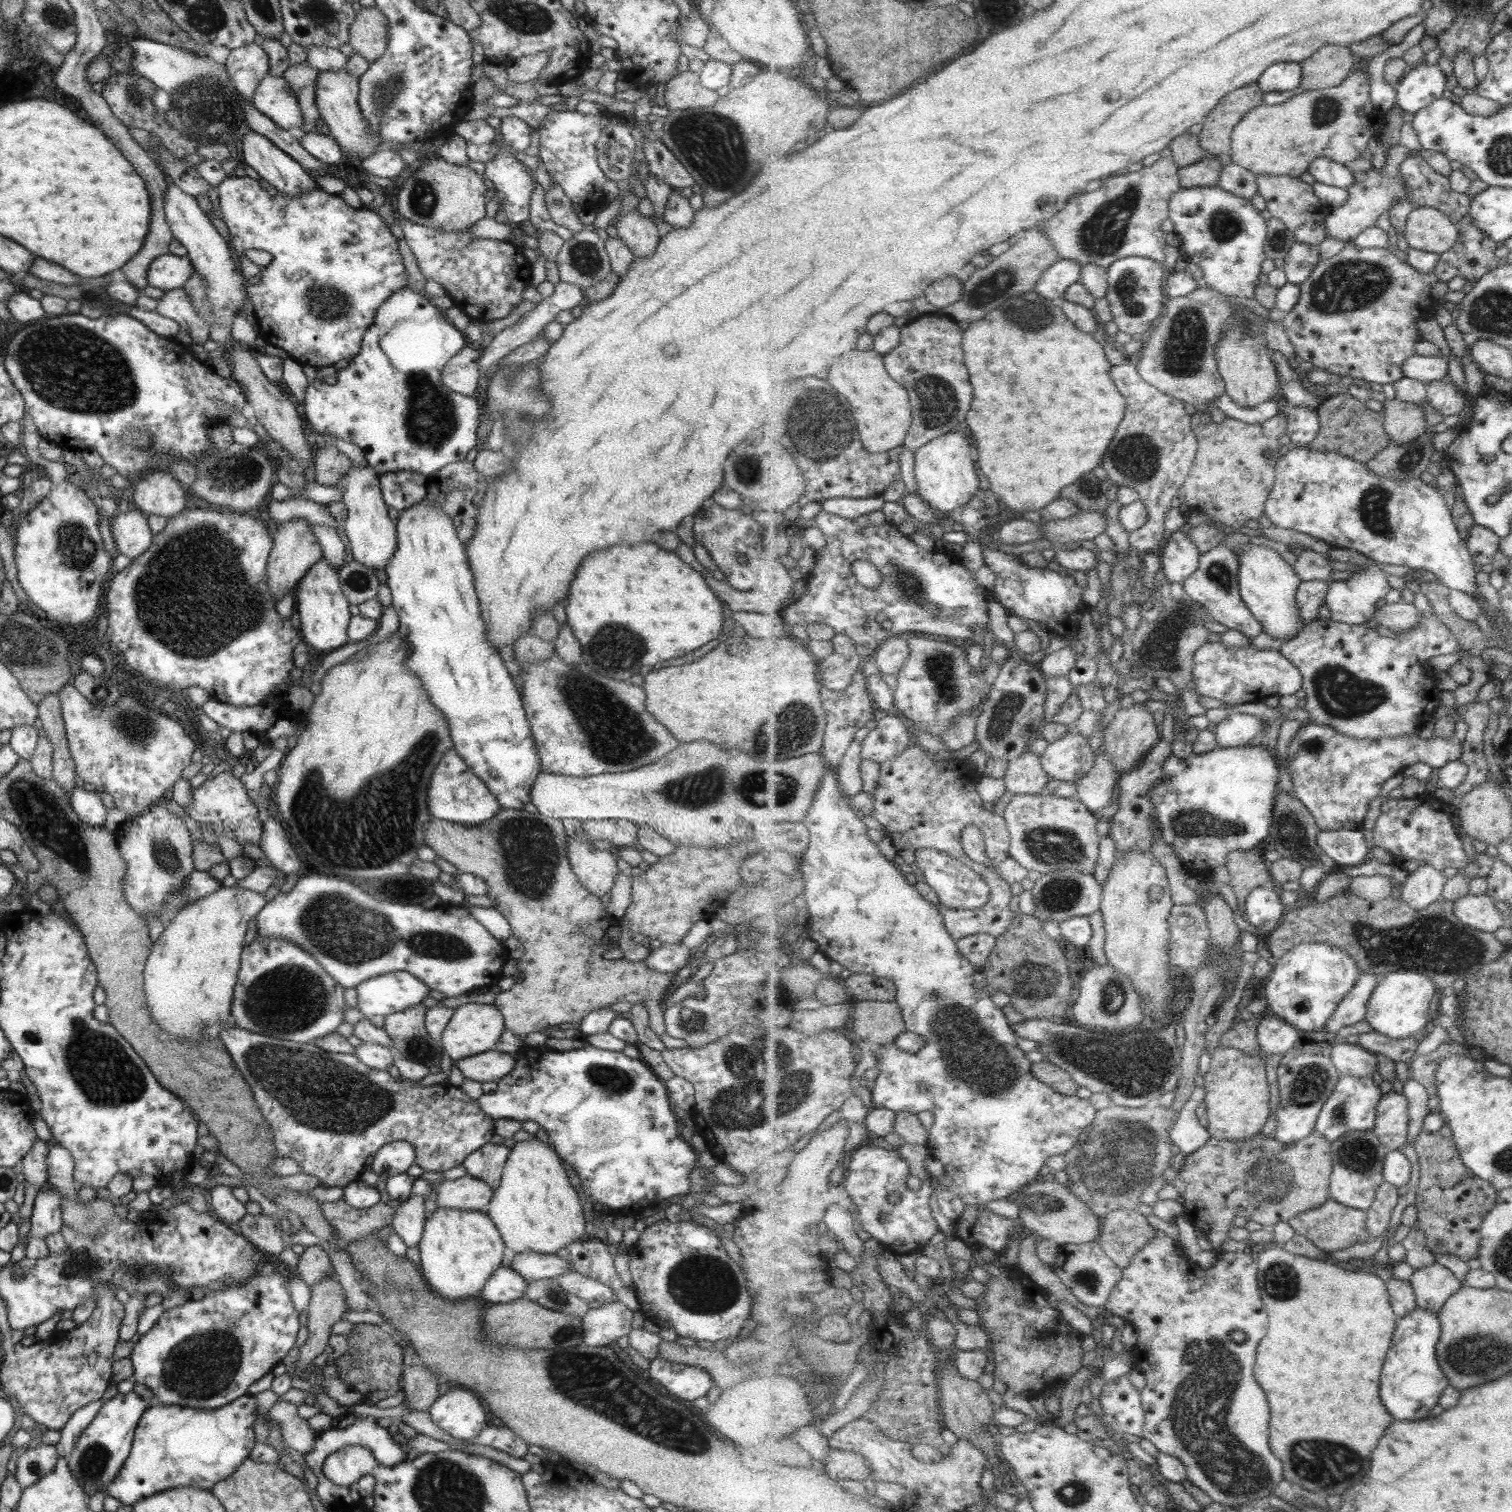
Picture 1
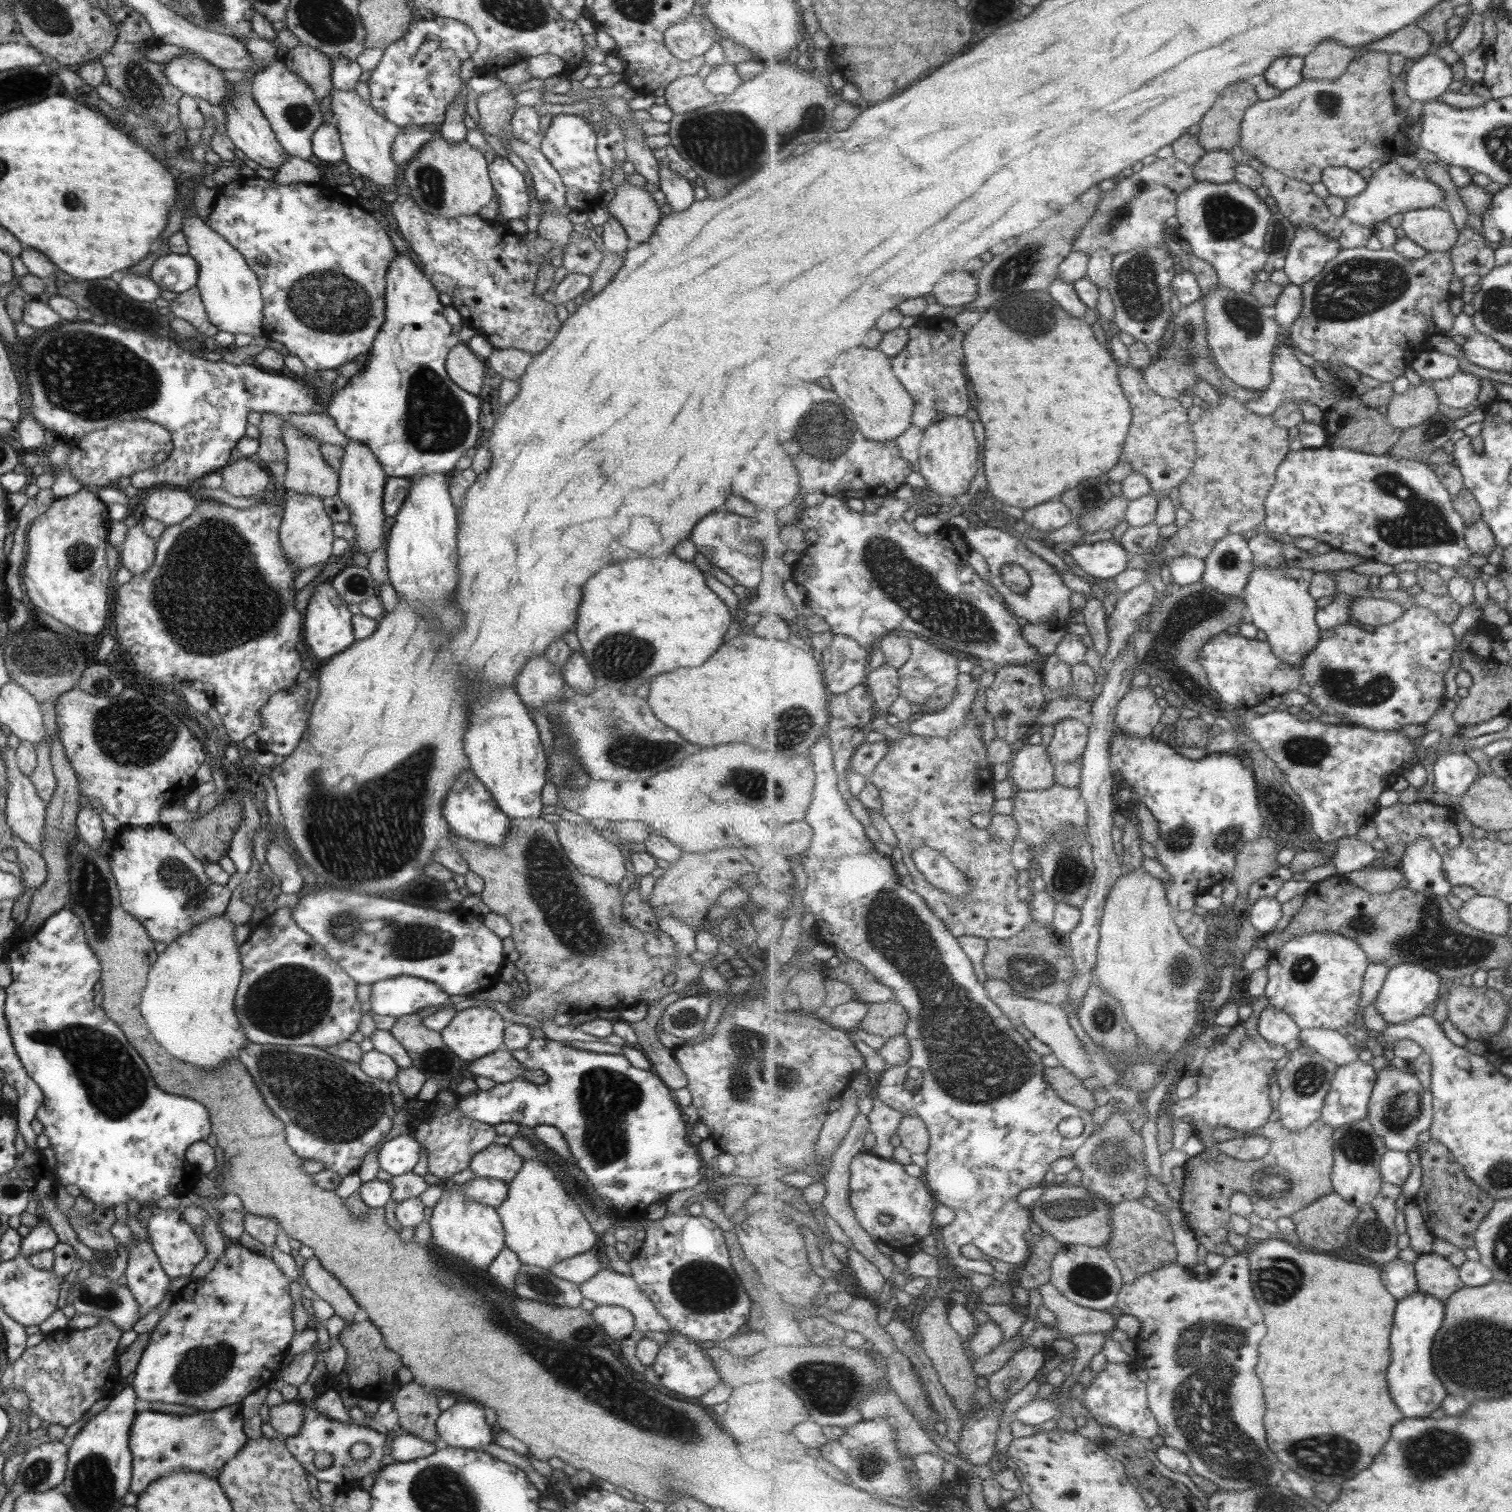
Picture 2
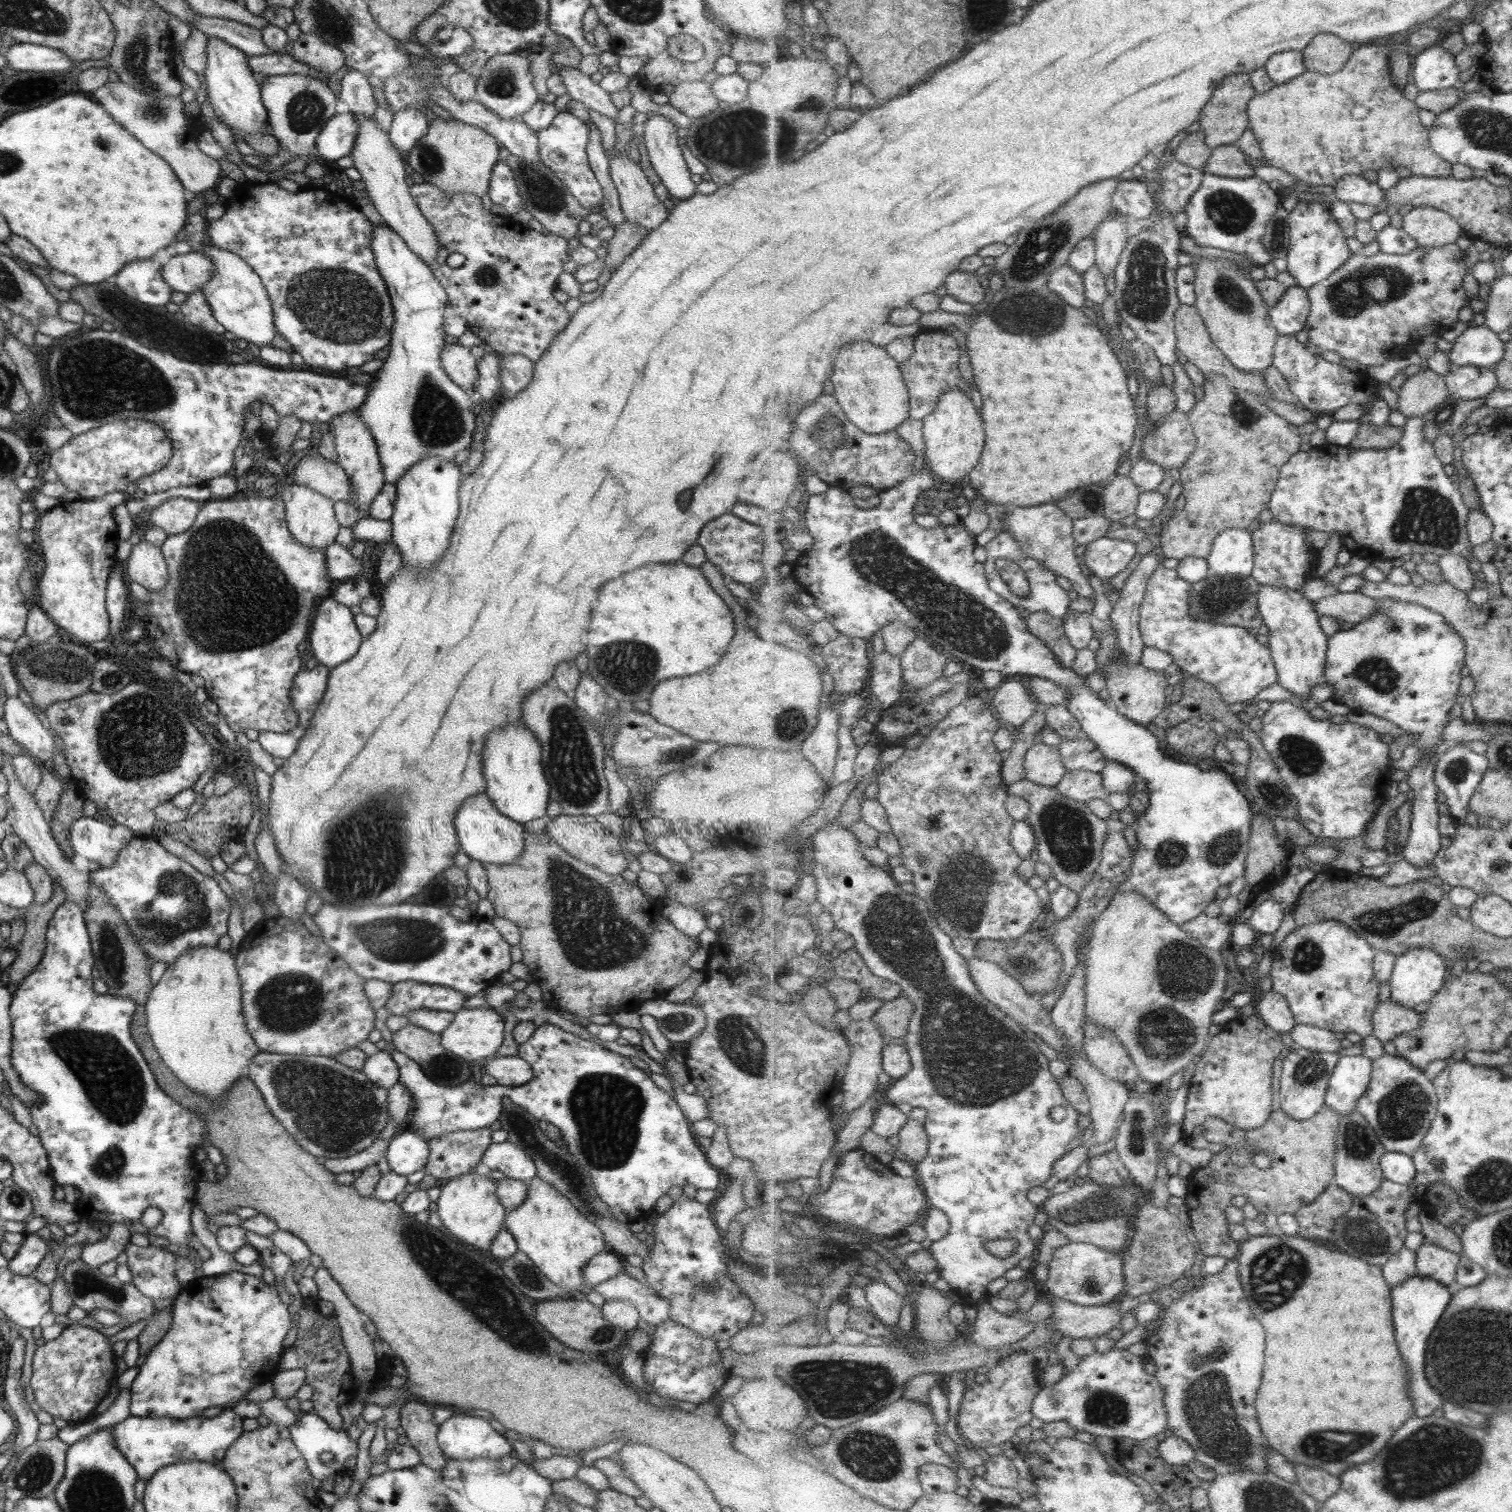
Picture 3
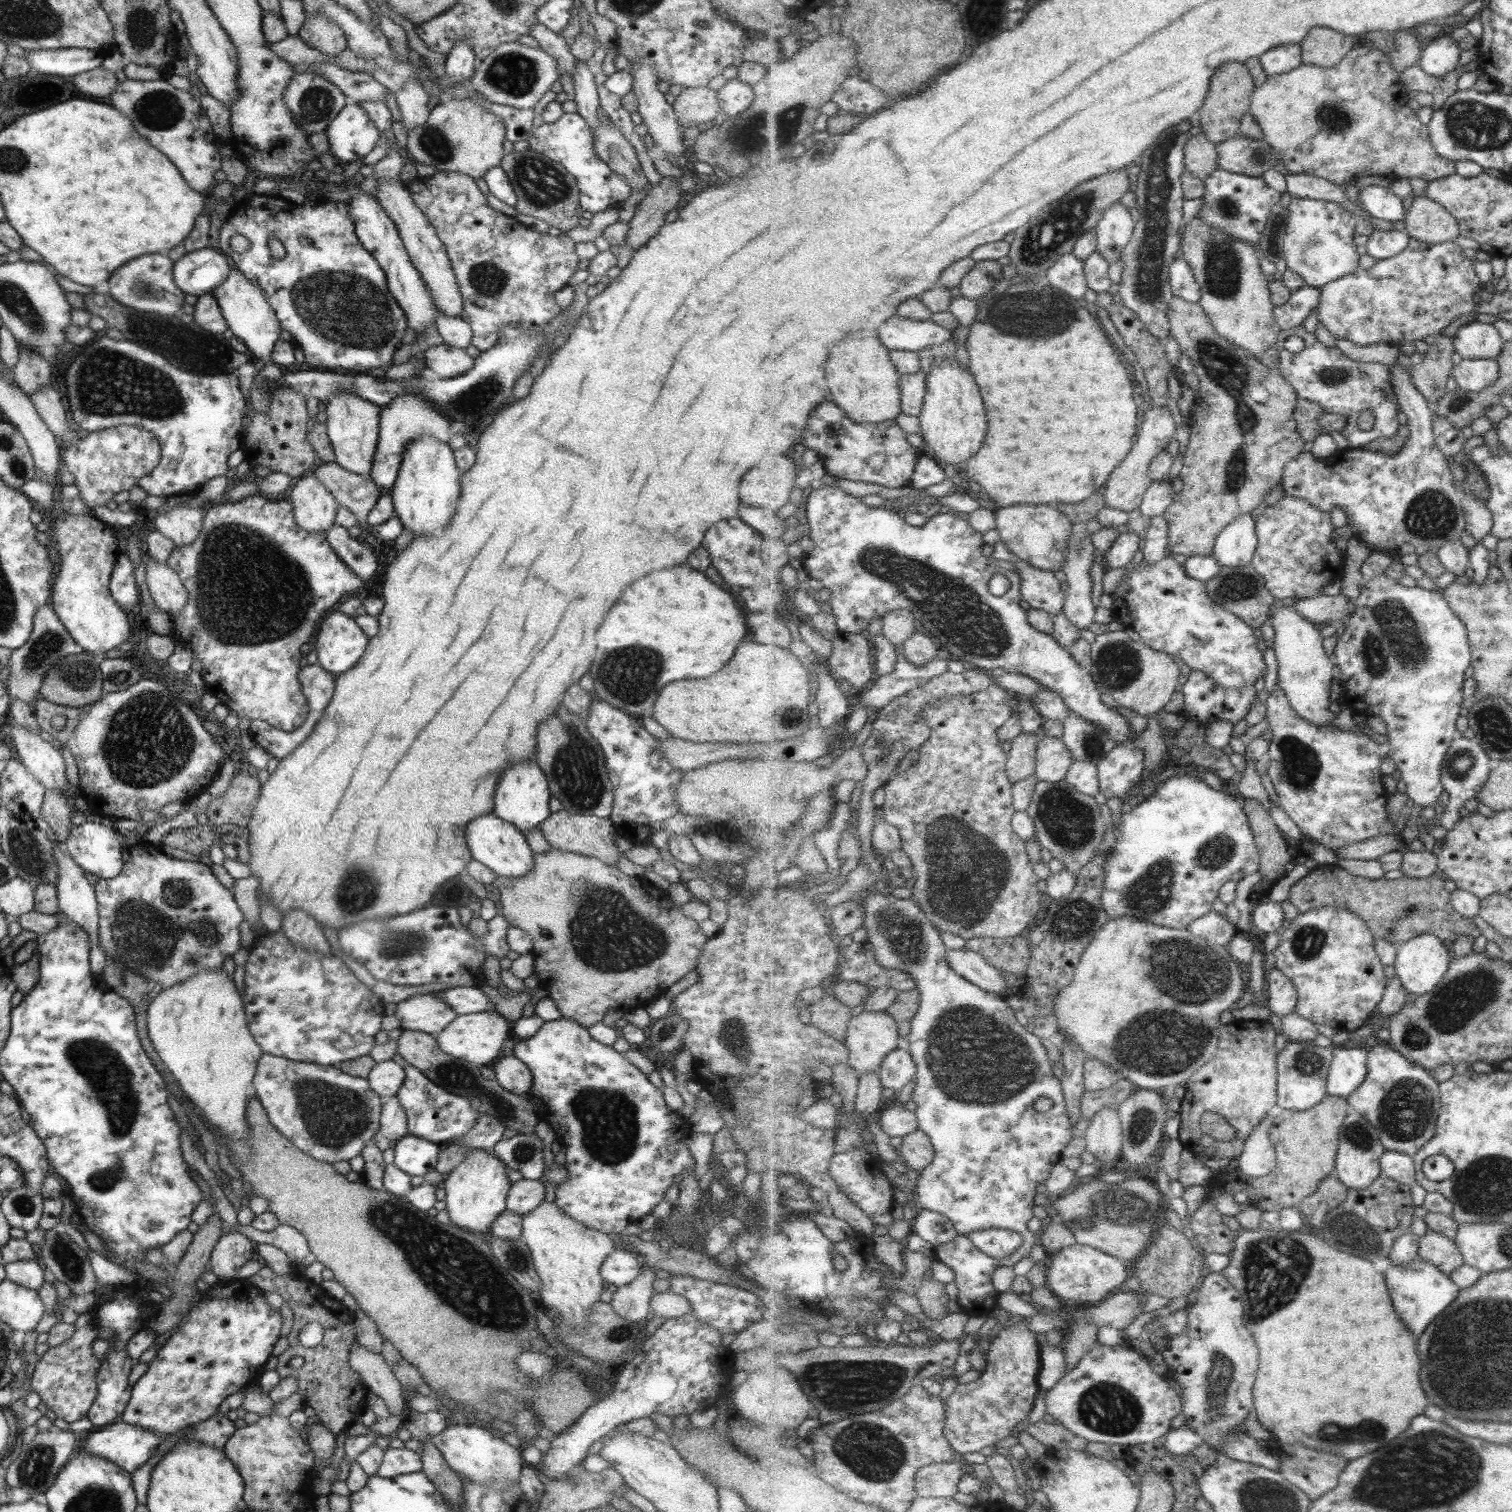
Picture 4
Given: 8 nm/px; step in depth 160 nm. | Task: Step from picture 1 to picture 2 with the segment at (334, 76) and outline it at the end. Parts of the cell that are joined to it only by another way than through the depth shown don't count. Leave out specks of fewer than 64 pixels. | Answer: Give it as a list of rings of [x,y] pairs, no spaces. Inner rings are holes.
[[[332,88],[328,95],[331,116],[336,122],[334,127],[344,154],[344,163],[354,175],[365,176],[379,191],[392,188],[398,168],[392,161],[390,150],[394,138],[401,132],[400,127],[381,118],[368,101],[363,100],[354,90],[342,91]]]

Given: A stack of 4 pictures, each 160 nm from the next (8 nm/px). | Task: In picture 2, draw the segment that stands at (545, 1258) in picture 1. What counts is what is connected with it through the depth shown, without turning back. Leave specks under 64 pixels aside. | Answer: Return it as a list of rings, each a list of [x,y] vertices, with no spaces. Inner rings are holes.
[[[581,1251],[578,1255],[553,1263],[547,1270],[555,1277],[579,1285],[595,1276],[599,1266],[594,1253]]]

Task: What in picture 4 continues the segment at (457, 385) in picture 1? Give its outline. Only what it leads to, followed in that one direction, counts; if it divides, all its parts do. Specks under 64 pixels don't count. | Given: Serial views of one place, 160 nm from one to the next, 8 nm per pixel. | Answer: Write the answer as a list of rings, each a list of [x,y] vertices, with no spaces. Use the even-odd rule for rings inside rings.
[[[441,344],[428,347],[423,352],[425,366],[429,375],[436,378],[453,378],[463,374],[473,366],[474,358],[465,353],[465,349]]]

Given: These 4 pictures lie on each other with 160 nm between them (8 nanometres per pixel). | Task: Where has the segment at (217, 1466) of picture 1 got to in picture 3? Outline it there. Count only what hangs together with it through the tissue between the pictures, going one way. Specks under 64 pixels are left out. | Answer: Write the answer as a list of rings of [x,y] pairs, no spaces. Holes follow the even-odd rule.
[[[226,1407],[214,1417],[191,1417],[174,1419],[169,1417],[151,1418],[129,1415],[111,1427],[114,1445],[134,1468],[138,1480],[147,1482],[157,1470],[175,1462],[200,1460],[209,1464],[219,1464],[225,1451],[242,1433],[242,1418]]]

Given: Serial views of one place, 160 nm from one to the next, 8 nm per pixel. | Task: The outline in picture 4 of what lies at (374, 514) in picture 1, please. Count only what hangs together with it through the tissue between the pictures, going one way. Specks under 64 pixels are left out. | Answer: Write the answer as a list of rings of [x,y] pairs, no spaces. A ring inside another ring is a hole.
[[[338,392],[326,403],[326,433],[334,453],[334,462],[347,472],[370,478],[375,453],[380,407],[355,394]]]

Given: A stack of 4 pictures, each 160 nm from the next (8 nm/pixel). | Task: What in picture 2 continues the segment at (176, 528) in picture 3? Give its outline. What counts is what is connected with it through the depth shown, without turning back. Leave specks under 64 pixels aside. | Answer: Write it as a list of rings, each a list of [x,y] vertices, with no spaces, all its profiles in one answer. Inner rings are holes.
[[[151,487],[143,501],[144,516],[169,526],[192,514],[198,501],[175,487]]]

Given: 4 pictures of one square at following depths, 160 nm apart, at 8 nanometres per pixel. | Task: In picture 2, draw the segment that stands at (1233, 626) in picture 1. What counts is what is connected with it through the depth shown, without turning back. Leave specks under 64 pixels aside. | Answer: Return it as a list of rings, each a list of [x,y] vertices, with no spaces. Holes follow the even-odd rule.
[[[1243,535],[1226,536],[1214,546],[1213,552],[1204,561],[1203,584],[1229,596],[1243,596],[1256,567],[1253,551]]]

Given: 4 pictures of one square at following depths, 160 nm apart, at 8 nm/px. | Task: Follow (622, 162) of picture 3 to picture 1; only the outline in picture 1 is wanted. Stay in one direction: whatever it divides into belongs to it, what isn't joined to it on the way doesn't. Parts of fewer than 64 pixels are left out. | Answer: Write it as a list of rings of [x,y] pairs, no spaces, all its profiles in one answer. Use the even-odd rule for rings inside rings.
[[[635,209],[619,216],[614,225],[619,241],[635,259],[655,253],[659,241],[659,232],[655,226],[655,222],[650,218],[642,218]]]

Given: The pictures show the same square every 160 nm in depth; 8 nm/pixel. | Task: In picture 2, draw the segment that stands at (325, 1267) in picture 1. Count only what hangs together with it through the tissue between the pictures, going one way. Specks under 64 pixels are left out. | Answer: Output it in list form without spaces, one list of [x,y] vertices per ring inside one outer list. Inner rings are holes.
[[[315,1256],[308,1258],[303,1264],[302,1278],[307,1281],[306,1286],[314,1292],[314,1296],[330,1304],[333,1312],[340,1316],[346,1325],[355,1322],[358,1306],[352,1294],[319,1265]]]

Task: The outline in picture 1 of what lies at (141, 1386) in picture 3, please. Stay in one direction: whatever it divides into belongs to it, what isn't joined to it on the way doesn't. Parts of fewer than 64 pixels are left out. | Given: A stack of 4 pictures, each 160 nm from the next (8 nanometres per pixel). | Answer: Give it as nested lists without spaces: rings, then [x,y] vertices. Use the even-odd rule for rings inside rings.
[[[260,1253],[260,1255],[262,1256],[261,1263],[255,1267],[255,1273],[245,1279],[245,1283],[223,1286],[221,1289],[218,1287],[216,1292],[207,1292],[200,1301],[190,1299],[182,1305],[167,1309],[158,1316],[155,1323],[147,1332],[140,1335],[128,1356],[131,1359],[133,1367],[131,1378],[150,1390],[150,1393],[153,1394],[152,1402],[154,1402],[155,1405],[165,1404],[199,1410],[221,1408],[221,1406],[225,1406],[225,1404],[235,1400],[235,1398],[247,1394],[247,1386],[253,1384],[255,1380],[261,1378],[266,1372],[271,1372],[275,1364],[279,1363],[281,1358],[293,1348],[295,1335],[299,1328],[299,1320],[297,1319],[298,1314],[295,1312],[295,1309],[293,1309],[293,1303],[291,1303],[291,1299],[289,1299],[285,1271],[275,1260],[274,1262],[268,1262],[268,1260],[265,1259],[265,1253]]]

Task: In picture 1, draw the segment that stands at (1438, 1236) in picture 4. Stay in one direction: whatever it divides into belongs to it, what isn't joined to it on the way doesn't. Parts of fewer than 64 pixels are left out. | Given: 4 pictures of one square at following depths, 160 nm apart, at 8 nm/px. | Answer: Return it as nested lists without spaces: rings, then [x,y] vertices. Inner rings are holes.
[[[1438,1262],[1431,1266],[1417,1269],[1410,1276],[1410,1280],[1418,1306],[1437,1313],[1464,1285],[1448,1267]]]

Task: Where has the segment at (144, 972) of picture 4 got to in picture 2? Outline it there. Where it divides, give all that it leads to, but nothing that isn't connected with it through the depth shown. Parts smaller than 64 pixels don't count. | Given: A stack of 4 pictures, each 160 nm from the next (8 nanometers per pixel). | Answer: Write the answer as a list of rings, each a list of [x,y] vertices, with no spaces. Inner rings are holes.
[[[156,822],[144,827],[120,826],[111,839],[109,868],[116,882],[121,908],[136,918],[153,942],[168,945],[191,926],[206,918],[223,914],[231,888],[226,884],[211,884],[205,876],[204,865],[195,859],[183,843],[167,828]]]

